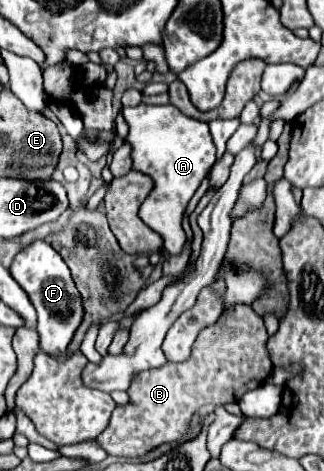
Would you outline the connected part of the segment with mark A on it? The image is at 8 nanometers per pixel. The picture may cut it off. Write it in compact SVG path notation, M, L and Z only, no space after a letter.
M138 105L124 107L122 115L128 123L128 135L124 143L132 147L132 169L140 171L154 181L154 189L140 205L138 217L154 229L170 255L178 255L184 245L182 217L186 207L216 163L216 147L208 131L208 123L190 119L174 105Z

